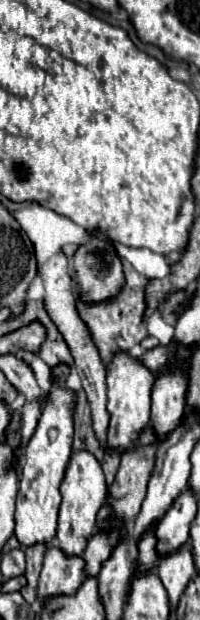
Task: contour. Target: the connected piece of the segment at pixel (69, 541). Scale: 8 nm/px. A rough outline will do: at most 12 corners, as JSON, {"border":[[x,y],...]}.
{"border":[[91,453],[71,455],[57,545],[81,557],[107,497]]}

